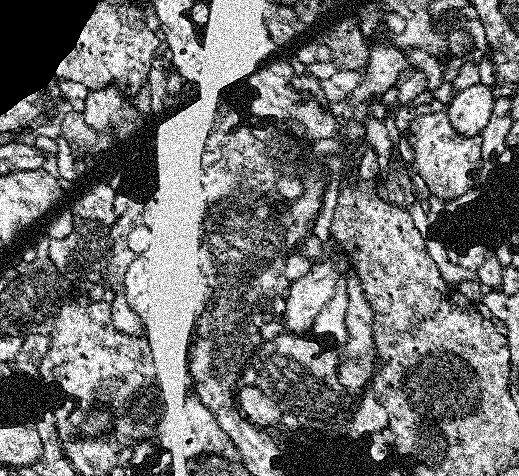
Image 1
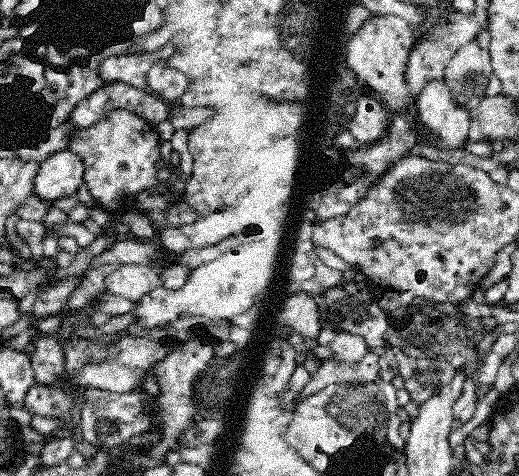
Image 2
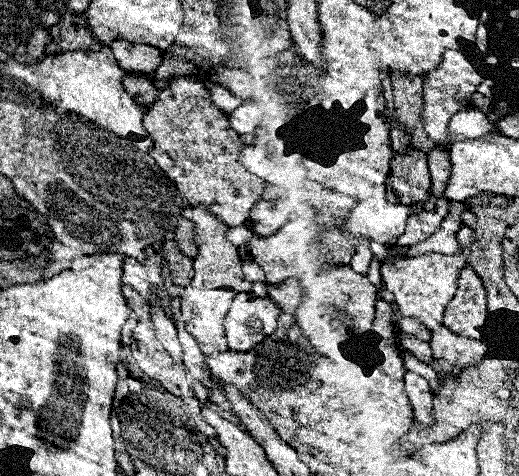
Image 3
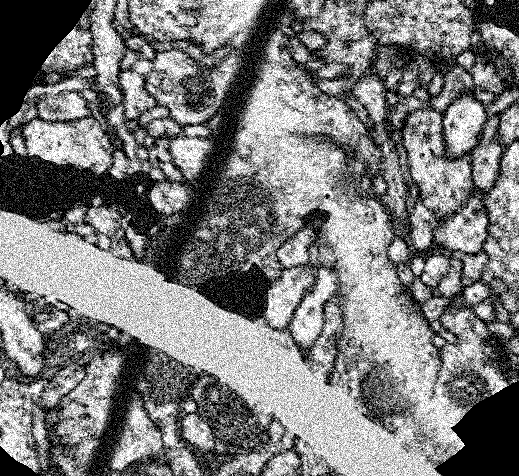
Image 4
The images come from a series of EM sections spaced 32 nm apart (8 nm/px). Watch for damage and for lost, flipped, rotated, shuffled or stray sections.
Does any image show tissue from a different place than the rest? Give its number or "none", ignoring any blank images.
3

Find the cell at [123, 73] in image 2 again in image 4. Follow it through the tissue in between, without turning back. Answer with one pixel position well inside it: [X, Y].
[473, 264]

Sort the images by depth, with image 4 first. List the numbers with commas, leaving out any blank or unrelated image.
4, 1, 2

